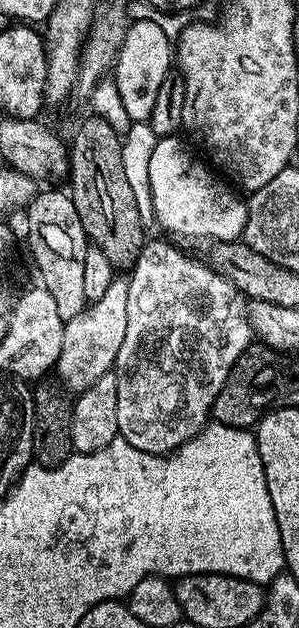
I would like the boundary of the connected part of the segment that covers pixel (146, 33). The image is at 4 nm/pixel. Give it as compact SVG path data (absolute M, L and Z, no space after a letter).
M142 18L139 22L131 21L126 27L126 35L122 46L118 49L118 59L114 61L112 79L119 90L119 98L131 123L149 123L152 112L156 108L156 96L160 92L160 84L172 74L172 38L158 22L150 18Z

